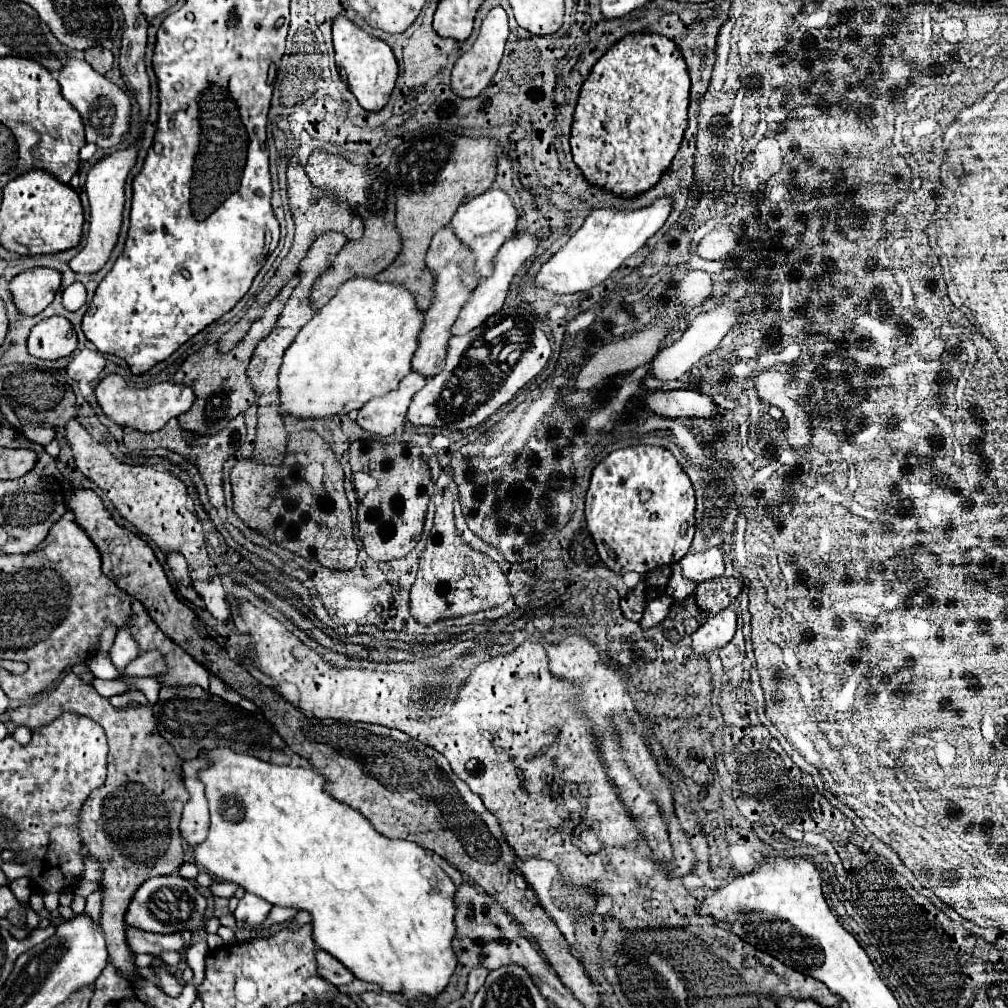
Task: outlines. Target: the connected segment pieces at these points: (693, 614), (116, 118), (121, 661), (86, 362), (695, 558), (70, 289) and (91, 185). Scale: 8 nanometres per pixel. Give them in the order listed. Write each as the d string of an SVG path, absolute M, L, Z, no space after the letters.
M687 596L683 600L675 600L671 604L671 610L667 614L667 618L661 622L665 636L671 642L679 642L685 636L693 634L703 622L707 620L707 612L703 612L697 602L695 596Z
M67 56L61 70L59 70L59 86L63 98L81 114L83 124L85 124L85 136L87 142L93 142L101 148L113 148L121 142L123 134L129 128L129 112L131 112L131 102L129 96L111 80L107 80L103 74L95 72L85 58Z
M131 616L127 618L125 628L121 628L121 630L117 632L117 638L115 638L115 644L113 644L111 652L109 652L109 656L111 656L113 666L115 666L119 672L123 672L123 670L127 668L127 664L139 656L137 640L135 640L133 634L131 634Z
M81 350L67 366L67 374L73 378L73 380L95 380L101 370L105 366L105 358L101 352L95 352L95 350Z
M707 548L703 552L689 552L679 560L679 566L683 568L683 576L693 582L705 582L715 576L723 576L725 562L723 562L723 550L721 548Z
M73 282L63 290L63 306L67 310L79 310L85 304L85 298L87 298L87 290L81 282Z
M133 144L125 150L115 150L109 156L103 156L99 162L95 162L91 166L91 170L87 174L85 192L87 192L89 204L91 204L91 226L89 226L87 244L69 262L69 266L75 272L97 272L109 260L109 254L117 242L119 228L121 228L121 214L123 214L123 204L125 204L125 180L127 180L129 170L137 162L137 146L139 144Z

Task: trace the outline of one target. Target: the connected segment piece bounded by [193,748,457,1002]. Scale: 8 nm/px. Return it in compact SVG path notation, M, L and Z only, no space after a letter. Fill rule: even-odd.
M213 748L213 750L203 750L199 754L201 758L205 758L209 764L207 768L199 770L199 780L205 784L205 796L209 800L209 812L211 812L211 826L209 826L209 836L197 844L193 848L193 858L199 866L203 866L209 874L221 878L221 880L229 880L235 882L239 886L243 886L245 890L265 898L267 902L273 902L275 906L297 906L301 910L311 912L313 916L313 938L317 942L317 946L325 952L331 952L337 960L341 960L351 972L355 972L355 976L359 980L365 982L377 982L383 990L387 992L399 992L405 1000L413 1002L417 996L435 996L437 992L441 992L445 988L445 984L449 982L449 976L453 974L455 968L455 956L451 950L451 940L453 940L453 914L455 914L455 906L453 906L453 894L457 890L457 886L453 884L453 880L439 868L439 864L433 860L433 854L423 850L421 846L407 842L407 840L399 840L399 838L387 838L381 832L377 832L373 828L373 824L355 808L335 800L329 792L325 792L325 776L321 772L317 772L315 768L303 768L303 766L279 766L279 764L271 764L271 762L263 762L255 756L249 754L237 754L229 748Z

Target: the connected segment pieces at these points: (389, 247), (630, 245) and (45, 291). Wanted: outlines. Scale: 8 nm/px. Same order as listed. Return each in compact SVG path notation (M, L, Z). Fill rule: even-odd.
M315 148L307 160L305 172L313 180L313 184L339 200L345 200L351 204L351 208L363 218L365 232L359 240L351 240L343 246L343 250L333 260L331 268L321 274L321 278L315 282L311 292L311 302L315 308L321 308L329 302L329 298L335 296L339 286L347 282L353 276L377 276L387 266L395 262L395 258L401 252L401 236L397 234L395 226L395 186L389 180L387 170L377 166L365 166L365 164L353 164L341 154L329 154L321 148Z
M659 196L649 206L629 212L619 212L617 208L599 208L593 210L583 226L573 234L573 238L555 252L537 272L535 282L555 294L573 294L585 292L601 284L615 268L619 268L631 254L635 254L647 238L651 238L671 214L671 198Z
M41 266L17 274L9 284L9 290L19 312L35 316L43 308L47 308L61 286L61 278L63 278L61 272L57 272L55 268Z

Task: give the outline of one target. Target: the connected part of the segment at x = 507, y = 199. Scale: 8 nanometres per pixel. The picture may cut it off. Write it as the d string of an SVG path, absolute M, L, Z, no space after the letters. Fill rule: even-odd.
M489 188L487 192L475 196L473 200L465 202L457 210L457 214L453 216L449 226L467 246L471 246L471 250L475 252L475 258L477 258L475 272L465 278L465 284L469 284L469 288L475 288L479 278L487 278L493 274L493 258L495 258L497 250L501 248L501 244L517 232L517 222L519 222L517 206L515 206L513 198L501 188Z

